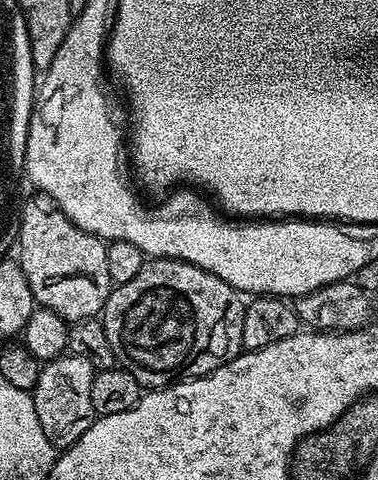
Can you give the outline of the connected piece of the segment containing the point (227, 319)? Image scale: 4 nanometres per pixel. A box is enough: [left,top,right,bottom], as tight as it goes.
[100,257,247,389]

